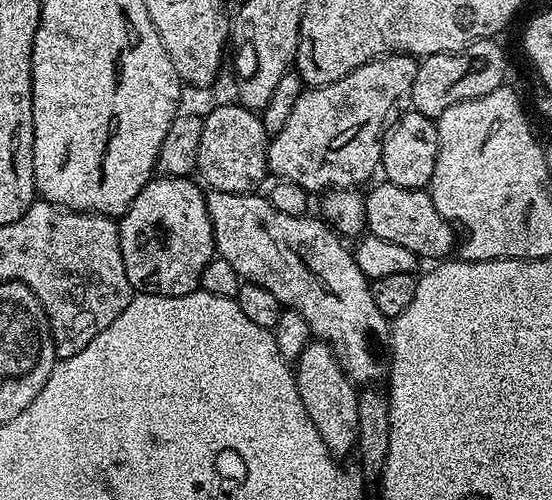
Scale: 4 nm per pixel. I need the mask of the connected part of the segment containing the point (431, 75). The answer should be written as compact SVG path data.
M479 38L454 52L427 55L420 62L418 76L414 76L411 109L435 120L442 116L442 112L446 112L446 108L454 108L454 104L486 96L486 92L494 92L494 88L505 85L504 73L508 70L508 62L498 43L491 38Z

